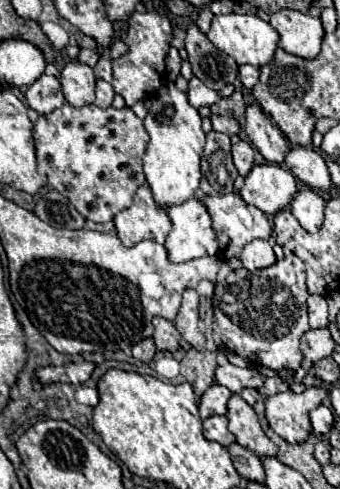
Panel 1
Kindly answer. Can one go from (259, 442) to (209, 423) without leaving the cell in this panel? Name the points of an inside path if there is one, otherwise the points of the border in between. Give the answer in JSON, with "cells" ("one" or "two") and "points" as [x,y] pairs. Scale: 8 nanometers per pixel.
{"cells":"two","points":[[226,416],[228,419],[229,431],[231,431],[231,433],[235,435],[236,442]]}

